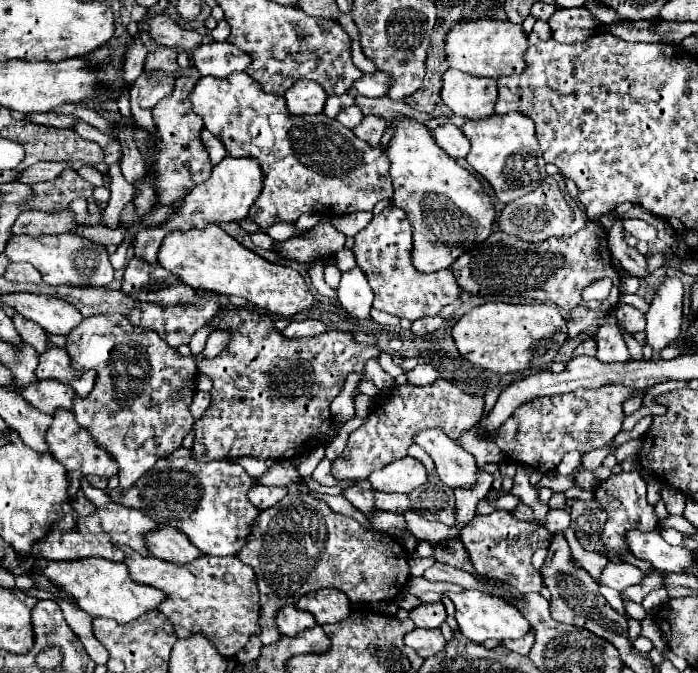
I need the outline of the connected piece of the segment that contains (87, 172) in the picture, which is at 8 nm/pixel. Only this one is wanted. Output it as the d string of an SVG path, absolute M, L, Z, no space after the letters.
M83 165L79 171L77 171L83 179L87 179L87 181L91 181L95 187L99 187L99 185L103 185L103 175L95 169L95 167L89 167L89 165Z

